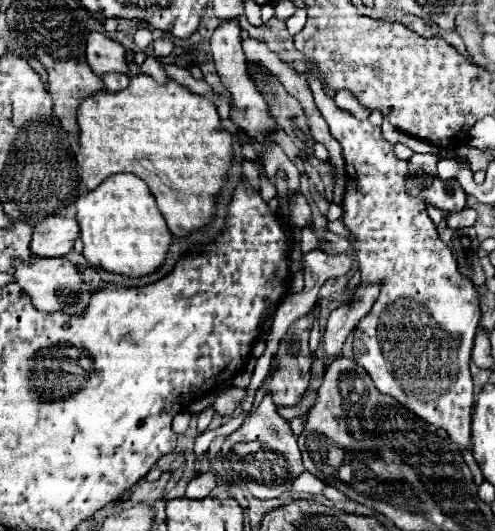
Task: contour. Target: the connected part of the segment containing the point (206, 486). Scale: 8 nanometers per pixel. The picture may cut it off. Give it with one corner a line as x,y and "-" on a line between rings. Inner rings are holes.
210,472
192,478
192,480
188,482
186,496
188,496
188,498
206,498
206,496
212,492
212,488
216,486
216,480
218,480
216,474
210,474

